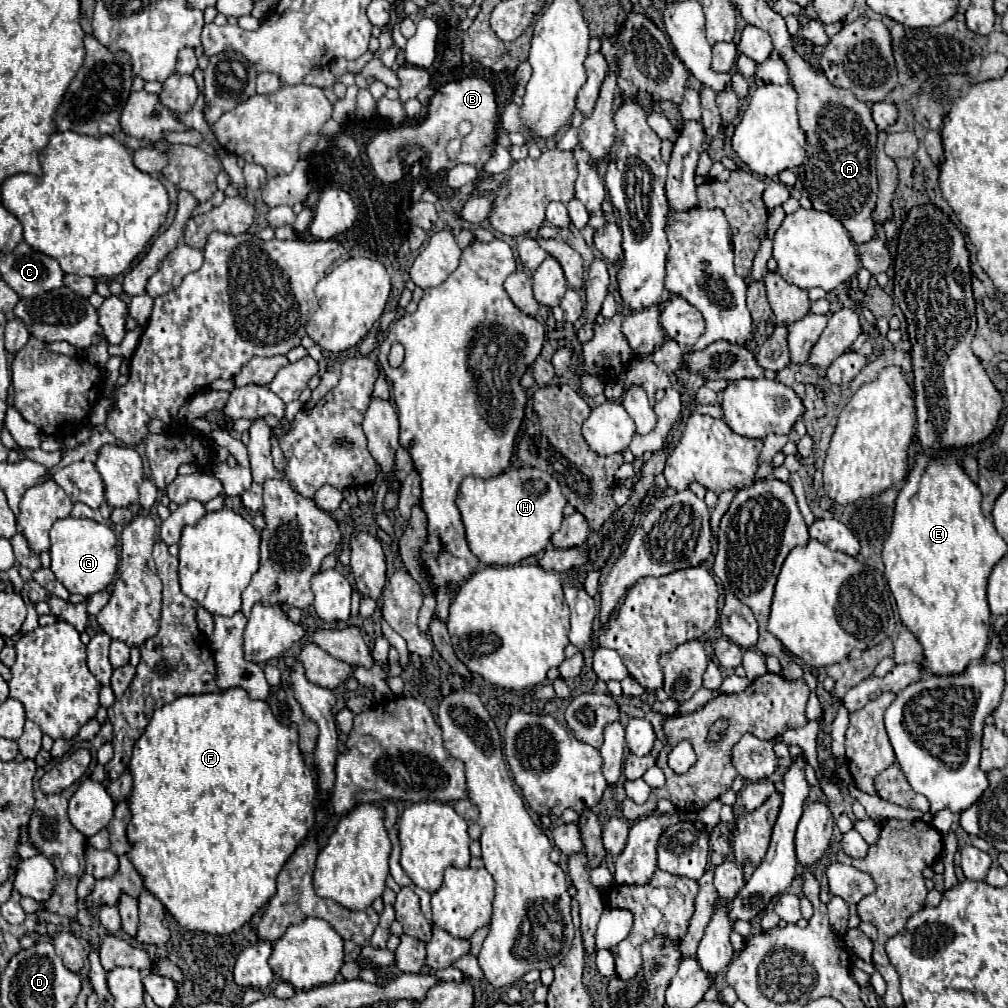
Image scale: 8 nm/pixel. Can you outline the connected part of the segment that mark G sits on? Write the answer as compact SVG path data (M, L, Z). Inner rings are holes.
M62 518L54 522L50 530L50 542L50 570L54 572L56 580L66 586L70 594L90 596L102 592L106 586L112 584L118 566L118 552L116 536L110 526L84 518Z

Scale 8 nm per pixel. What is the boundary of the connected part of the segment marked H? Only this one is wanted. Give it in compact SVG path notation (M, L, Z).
M516 468L488 480L468 476L460 486L456 504L472 554L488 566L508 566L536 556L546 548L550 536L562 524L566 498L562 496L560 484L548 472Z

